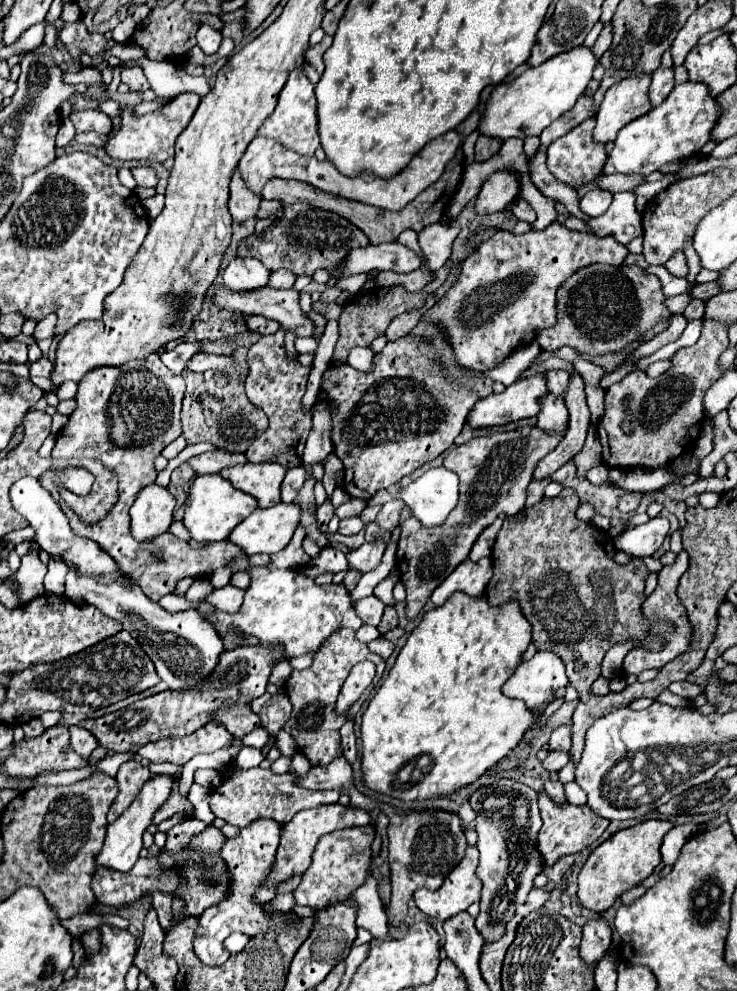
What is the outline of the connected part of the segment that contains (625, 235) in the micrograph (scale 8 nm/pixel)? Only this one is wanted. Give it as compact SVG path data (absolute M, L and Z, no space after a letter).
M632 192L614 194L614 202L602 216L586 220L590 232L594 236L612 236L620 244L642 236L642 216L636 212L634 200Z

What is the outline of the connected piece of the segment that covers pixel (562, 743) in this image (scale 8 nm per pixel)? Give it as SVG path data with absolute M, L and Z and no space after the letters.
M560 726L552 732L548 750L550 752L568 752L570 750L570 726Z

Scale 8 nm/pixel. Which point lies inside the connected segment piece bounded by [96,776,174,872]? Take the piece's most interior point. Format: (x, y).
(123, 843)

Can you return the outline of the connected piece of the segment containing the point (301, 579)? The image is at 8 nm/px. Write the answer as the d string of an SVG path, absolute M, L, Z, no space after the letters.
M242 554L226 564L226 568L234 572L246 570L250 572L250 590L246 590L246 598L242 608L236 614L226 614L214 610L206 616L206 620L216 628L218 636L226 636L226 632L234 632L240 638L256 636L260 644L282 644L288 658L302 656L306 652L318 652L322 640L330 636L330 632L342 628L358 630L362 620L356 610L350 606L350 594L344 584L326 584L318 586L314 580L304 576L304 568L288 568L288 570L270 570L264 566L254 566Z

